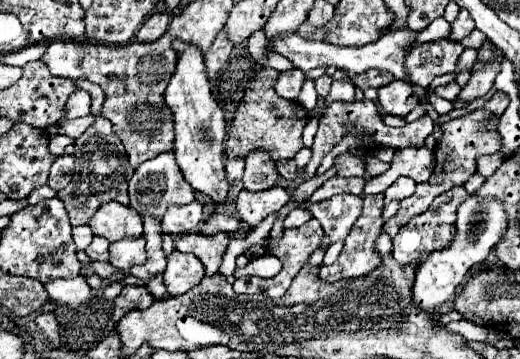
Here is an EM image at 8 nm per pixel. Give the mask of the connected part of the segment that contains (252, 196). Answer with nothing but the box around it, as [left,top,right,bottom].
[234,186,290,228]

